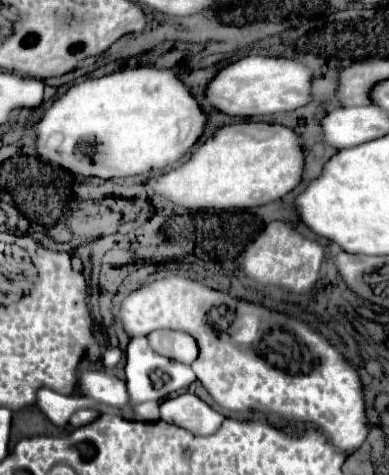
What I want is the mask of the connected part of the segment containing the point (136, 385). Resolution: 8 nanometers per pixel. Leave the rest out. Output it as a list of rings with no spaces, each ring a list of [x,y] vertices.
[[[135,337],[127,345],[127,365],[125,365],[125,375],[127,375],[127,393],[129,393],[129,403],[121,409],[123,415],[133,415],[133,409],[139,403],[145,401],[155,401],[155,399],[165,399],[171,393],[187,387],[189,383],[195,381],[195,373],[191,371],[189,365],[183,365],[179,361],[171,361],[167,357],[157,355],[149,343],[147,337]]]

